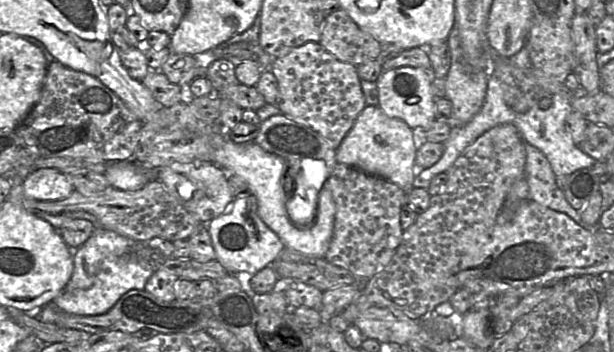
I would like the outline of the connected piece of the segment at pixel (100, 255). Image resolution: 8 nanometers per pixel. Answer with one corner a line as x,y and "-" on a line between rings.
95,226
87,241
73,250
73,275
53,300
61,310
82,316
101,315
107,313
117,301
128,291
143,290
154,270
142,266
134,252
133,241
114,231

